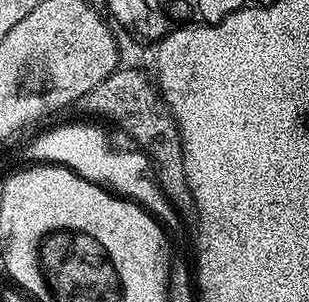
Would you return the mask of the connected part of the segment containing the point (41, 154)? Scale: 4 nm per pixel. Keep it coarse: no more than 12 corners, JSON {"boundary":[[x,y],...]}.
{"boundary":[[60,125],[29,162],[62,165],[158,215],[180,214],[143,152],[115,149],[96,125]]}

